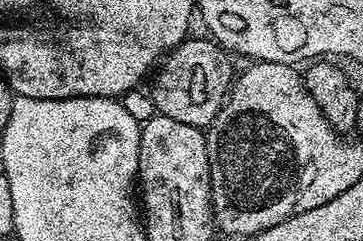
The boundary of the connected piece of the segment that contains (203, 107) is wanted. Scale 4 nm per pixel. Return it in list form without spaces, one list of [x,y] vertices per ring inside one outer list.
[[[189,36],[165,54],[158,69],[151,75],[150,83],[155,113],[170,116],[170,120],[178,120],[182,124],[206,128],[228,101],[234,73],[229,51],[211,37],[203,37]]]

